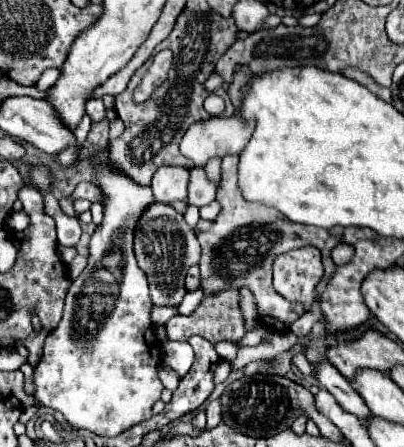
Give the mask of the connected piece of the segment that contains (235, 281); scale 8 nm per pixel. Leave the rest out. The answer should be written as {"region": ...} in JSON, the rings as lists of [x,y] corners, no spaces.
{"region":[[[226,155],[222,159],[222,179],[216,191],[216,201],[222,205],[214,225],[208,231],[198,233],[198,241],[202,245],[202,257],[200,257],[200,279],[202,279],[202,293],[218,293],[226,291],[230,287],[248,287],[256,303],[260,307],[261,322],[267,328],[274,331],[290,331],[290,325],[304,313],[304,307],[300,303],[290,303],[288,299],[282,299],[272,287],[272,261],[296,247],[314,245],[322,251],[322,257],[326,261],[326,273],[322,283],[318,285],[318,293],[324,291],[326,283],[332,279],[336,271],[336,263],[330,257],[330,251],[340,243],[340,237],[330,235],[330,231],[322,227],[306,227],[300,223],[290,223],[286,215],[282,215],[274,207],[266,207],[260,203],[246,201],[240,195],[238,189],[238,177],[236,177],[236,155]]]}

